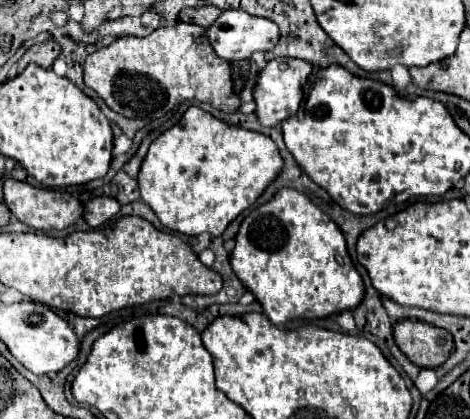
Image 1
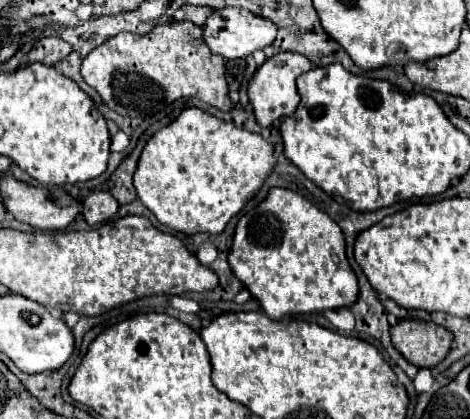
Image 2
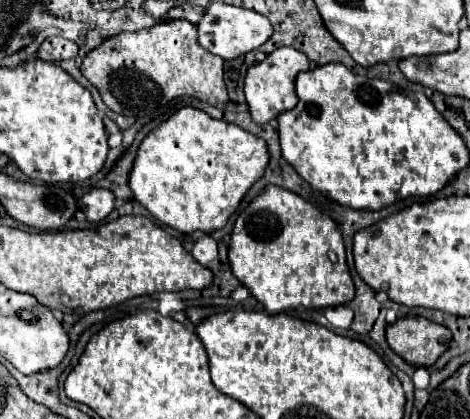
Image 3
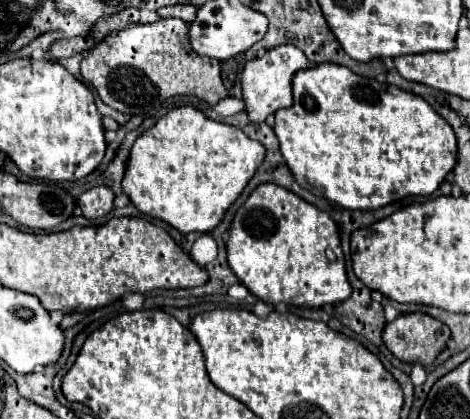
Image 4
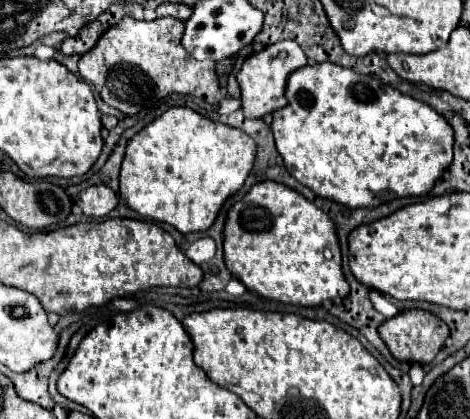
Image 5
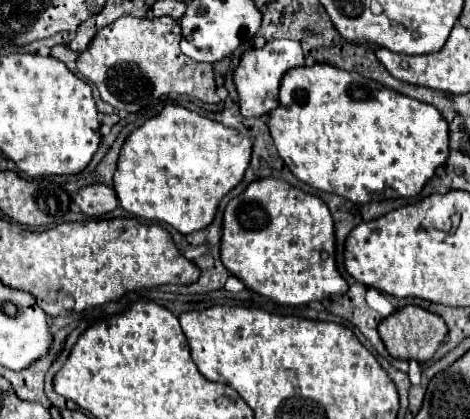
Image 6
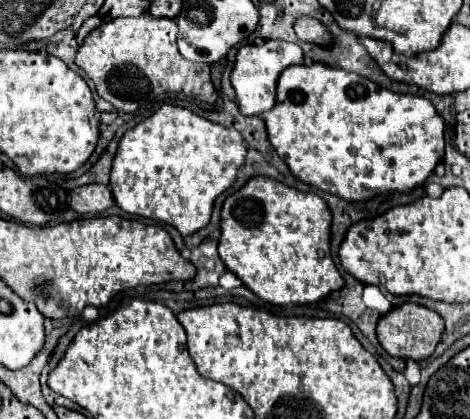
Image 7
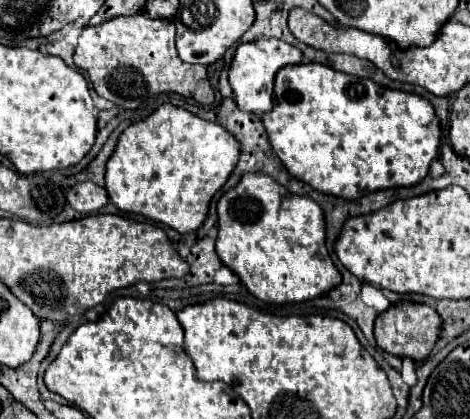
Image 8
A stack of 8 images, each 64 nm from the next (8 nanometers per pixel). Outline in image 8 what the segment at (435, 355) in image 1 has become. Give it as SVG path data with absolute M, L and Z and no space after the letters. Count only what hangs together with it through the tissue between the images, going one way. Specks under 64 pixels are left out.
M402 300L398 304L392 304L386 312L378 314L374 336L376 336L378 346L392 356L424 360L432 352L432 348L438 340L440 326L442 326L442 318L430 306Z

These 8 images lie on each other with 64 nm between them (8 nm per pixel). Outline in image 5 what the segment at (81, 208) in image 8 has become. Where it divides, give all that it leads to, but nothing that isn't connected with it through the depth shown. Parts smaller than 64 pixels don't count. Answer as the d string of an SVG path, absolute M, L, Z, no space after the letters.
M90 186L88 190L80 192L78 206L86 216L102 218L118 206L118 194L108 186Z

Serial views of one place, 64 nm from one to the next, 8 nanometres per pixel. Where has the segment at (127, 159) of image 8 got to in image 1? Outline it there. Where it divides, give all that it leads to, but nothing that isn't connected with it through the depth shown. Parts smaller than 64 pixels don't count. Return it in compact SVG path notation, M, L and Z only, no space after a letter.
M190 106L176 126L150 144L138 186L142 200L166 228L188 236L202 232L222 236L226 226L258 200L282 168L284 160L268 136L238 126L228 128L202 108Z

